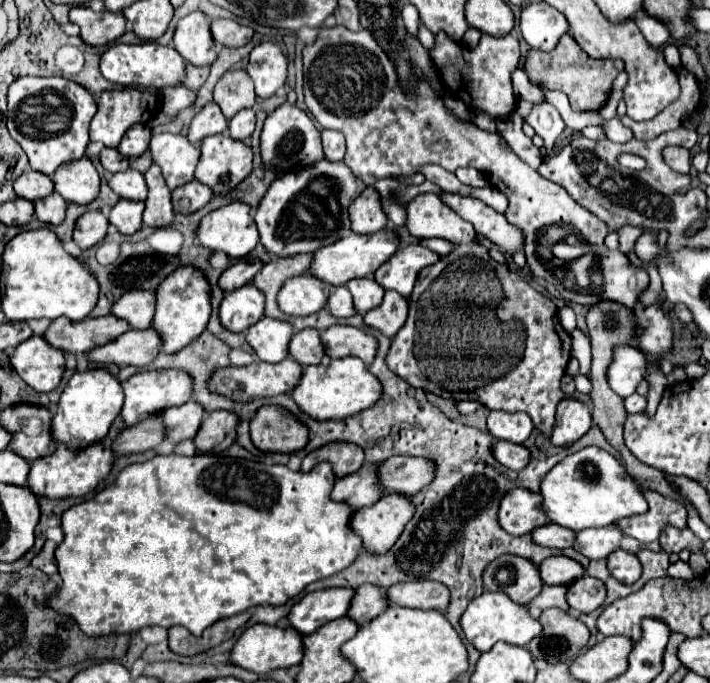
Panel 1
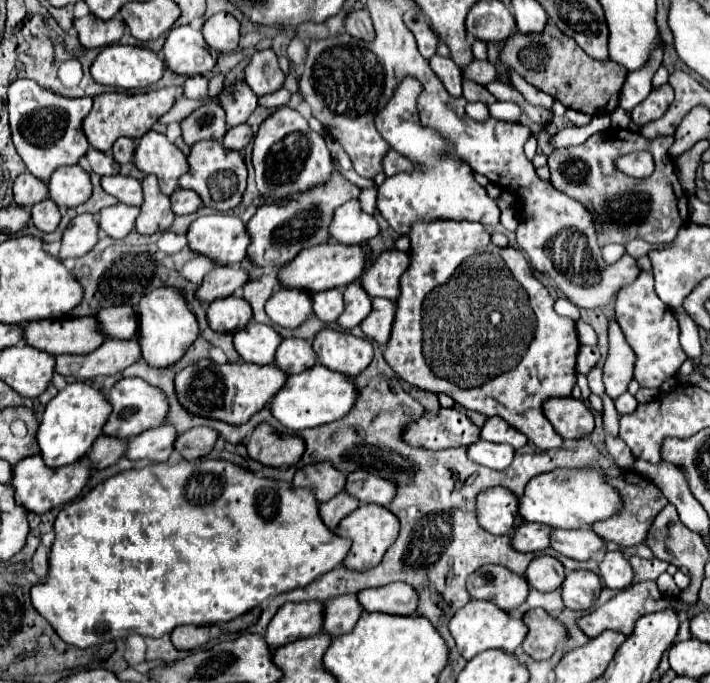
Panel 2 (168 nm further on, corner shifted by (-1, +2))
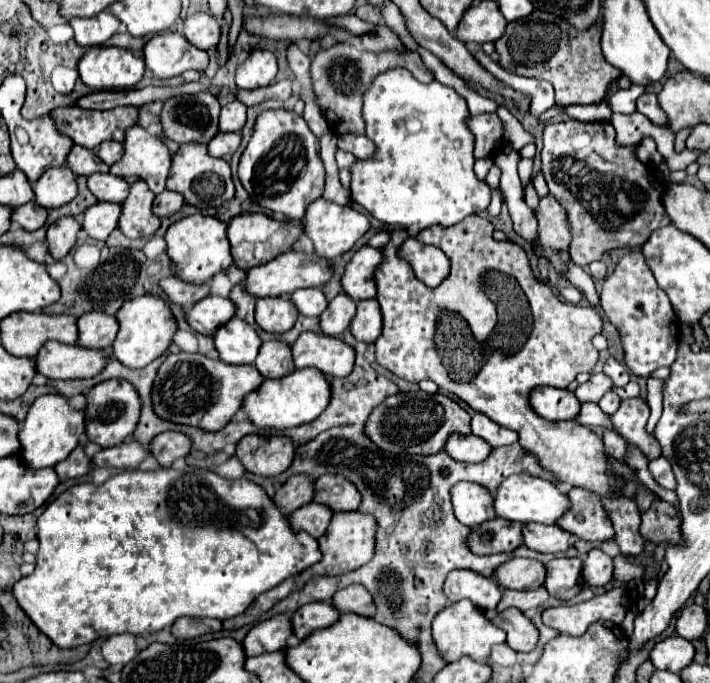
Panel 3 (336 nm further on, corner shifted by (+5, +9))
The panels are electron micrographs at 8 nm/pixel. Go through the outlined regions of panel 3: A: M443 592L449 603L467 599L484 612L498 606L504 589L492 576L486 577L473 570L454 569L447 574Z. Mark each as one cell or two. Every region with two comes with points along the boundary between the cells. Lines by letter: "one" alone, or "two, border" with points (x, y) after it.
A: one

